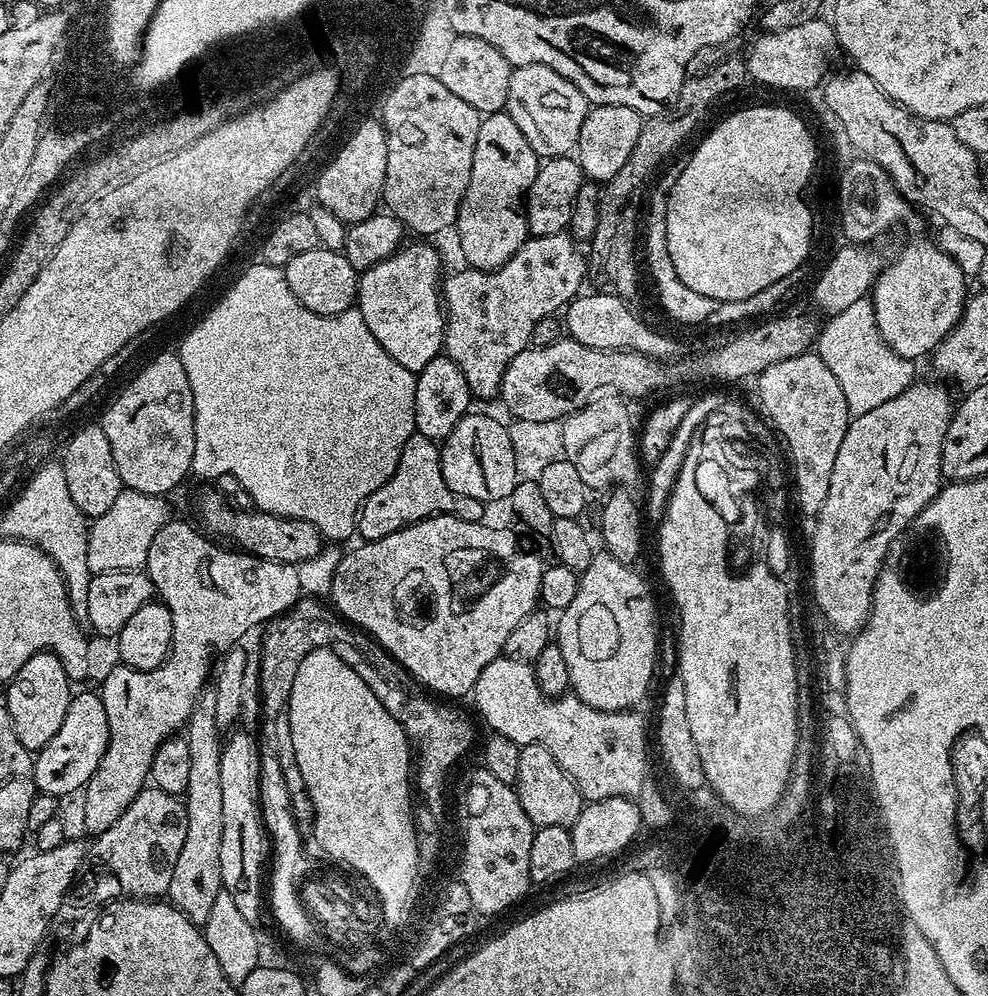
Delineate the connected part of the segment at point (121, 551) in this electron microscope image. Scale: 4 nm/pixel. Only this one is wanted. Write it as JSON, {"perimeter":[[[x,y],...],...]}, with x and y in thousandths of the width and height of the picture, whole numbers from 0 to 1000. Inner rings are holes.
{"perimeter":[[[121,493],[119,500],[115,500],[111,507],[111,512],[92,523],[89,559],[93,575],[145,571],[150,564],[152,544],[156,544],[156,536],[160,536],[160,532],[164,532],[164,528],[172,521],[170,504],[167,499],[156,496]]]}

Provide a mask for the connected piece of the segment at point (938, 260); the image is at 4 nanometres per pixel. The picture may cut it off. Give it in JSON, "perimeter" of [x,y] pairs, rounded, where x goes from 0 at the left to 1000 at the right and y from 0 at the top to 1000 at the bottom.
{"perimeter":[[[923,241],[907,257],[903,266],[896,268],[888,277],[882,288],[881,300],[885,307],[887,326],[901,351],[913,359],[924,363],[930,362],[930,357],[938,358],[947,352],[949,346],[966,331],[966,327],[972,322],[976,314],[978,296],[976,294],[977,275],[966,263],[966,259],[951,250],[950,244],[943,241]]]}

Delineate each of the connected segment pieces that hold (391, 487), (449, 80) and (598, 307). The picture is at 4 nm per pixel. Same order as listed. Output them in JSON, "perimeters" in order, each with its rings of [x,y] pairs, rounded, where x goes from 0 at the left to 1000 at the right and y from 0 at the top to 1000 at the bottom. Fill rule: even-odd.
{"perimeters":[[[[420,433],[415,440],[411,440],[411,448],[407,448],[399,476],[395,476],[395,480],[368,502],[358,530],[359,533],[364,533],[365,543],[382,542],[391,540],[391,536],[399,536],[411,528],[422,526],[433,518],[463,518],[472,524],[485,526],[491,521],[490,514],[492,507],[487,502],[472,500],[472,496],[460,496],[460,492],[451,488],[451,480],[447,480],[442,443]]],[[[462,36],[455,42],[455,50],[451,50],[451,58],[447,58],[443,75],[451,90],[464,94],[468,102],[476,102],[480,110],[493,114],[513,109],[518,70],[519,65],[508,58],[508,54],[504,54],[504,50],[496,46],[496,42],[488,42],[488,38],[479,36]]],[[[599,291],[596,297],[591,296],[592,295],[584,296],[583,300],[580,301],[578,305],[574,306],[573,312],[570,314],[572,317],[569,317],[569,325],[573,330],[574,336],[589,347],[597,347],[598,349],[627,349],[641,353],[653,353],[655,357],[665,359],[679,358],[679,353],[687,351],[688,345],[686,342],[675,341],[670,334],[663,333],[654,322],[647,321],[647,319],[636,310],[638,309],[637,302],[628,300],[624,296],[615,291]]]]}

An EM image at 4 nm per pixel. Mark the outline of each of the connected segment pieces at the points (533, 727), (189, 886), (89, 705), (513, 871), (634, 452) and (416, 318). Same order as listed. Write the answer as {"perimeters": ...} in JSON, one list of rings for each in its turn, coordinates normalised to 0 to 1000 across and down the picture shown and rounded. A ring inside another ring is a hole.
{"perimeters":[[[[507,661],[496,665],[488,673],[488,677],[484,681],[480,692],[480,700],[482,699],[482,711],[486,714],[486,719],[492,726],[498,730],[497,734],[504,739],[516,741],[520,746],[527,749],[531,747],[548,747],[553,749],[553,753],[557,753],[557,757],[561,757],[561,761],[565,761],[565,769],[569,769],[569,773],[573,773],[573,777],[582,785],[587,794],[587,798],[592,804],[608,803],[609,801],[626,801],[627,799],[635,799],[642,801],[652,788],[652,784],[657,782],[656,775],[656,747],[658,751],[658,739],[652,736],[652,723],[647,719],[647,714],[633,713],[630,715],[610,715],[609,713],[601,713],[597,709],[593,709],[593,705],[589,705],[581,697],[572,697],[570,699],[552,699],[551,695],[545,689],[543,678],[538,672],[538,667],[529,663],[516,663]]],[[[207,690],[205,697],[196,705],[196,713],[188,728],[188,742],[192,749],[192,782],[184,799],[188,813],[188,845],[184,845],[184,853],[180,856],[180,865],[176,868],[176,879],[172,881],[168,900],[181,916],[188,918],[188,922],[194,924],[195,928],[205,930],[209,922],[213,922],[217,902],[221,902],[227,890],[225,886],[225,769],[223,768],[225,732],[220,724],[218,690]]],[[[78,694],[67,713],[67,721],[63,721],[63,729],[59,729],[59,737],[55,737],[33,762],[37,794],[55,797],[59,801],[66,801],[77,794],[80,796],[94,780],[109,745],[107,709],[96,694]]],[[[482,769],[479,775],[474,775],[466,783],[466,788],[461,788],[460,799],[462,795],[462,803],[466,806],[466,815],[474,822],[474,828],[470,831],[470,864],[466,867],[465,883],[470,886],[473,897],[476,898],[476,905],[483,917],[487,921],[490,920],[502,920],[505,916],[510,916],[513,912],[518,912],[530,899],[533,898],[534,892],[539,891],[538,883],[536,882],[536,845],[538,844],[538,836],[540,834],[540,828],[536,825],[536,821],[532,821],[532,813],[528,813],[528,805],[524,805],[522,800],[522,792],[517,787],[509,787],[504,785],[504,781],[500,781],[500,777],[496,777],[491,773],[489,769]]],[[[611,394],[602,397],[570,422],[570,461],[577,464],[598,493],[638,488],[636,486],[646,478],[646,434],[633,406],[631,399],[624,395]]],[[[410,244],[397,257],[362,277],[362,312],[374,327],[374,335],[383,339],[387,351],[403,367],[411,367],[419,374],[425,373],[435,359],[446,356],[451,328],[445,257],[433,246],[436,244],[421,244],[425,245]]]]}

